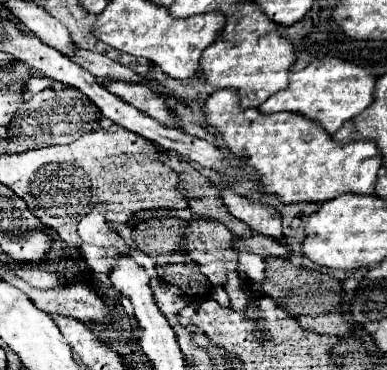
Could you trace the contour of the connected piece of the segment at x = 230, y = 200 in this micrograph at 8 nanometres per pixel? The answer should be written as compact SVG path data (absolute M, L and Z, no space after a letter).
M223 189L223 203L225 203L227 211L233 217L237 217L239 221L247 223L253 233L267 235L275 241L283 239L281 217L273 207L267 207L261 203L251 203L249 199L245 199L229 189Z

